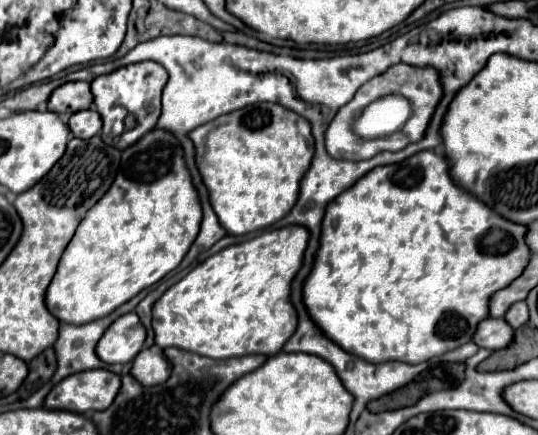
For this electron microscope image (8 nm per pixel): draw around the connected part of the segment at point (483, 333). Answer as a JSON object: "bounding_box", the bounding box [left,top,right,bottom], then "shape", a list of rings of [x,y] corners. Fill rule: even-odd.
{"bounding_box":[473,317,515,351],"shape":[[[487,317],[483,323],[479,323],[479,329],[477,329],[473,341],[479,347],[499,351],[499,349],[505,349],[507,345],[511,345],[513,333],[515,333],[513,327],[505,319]]]}

